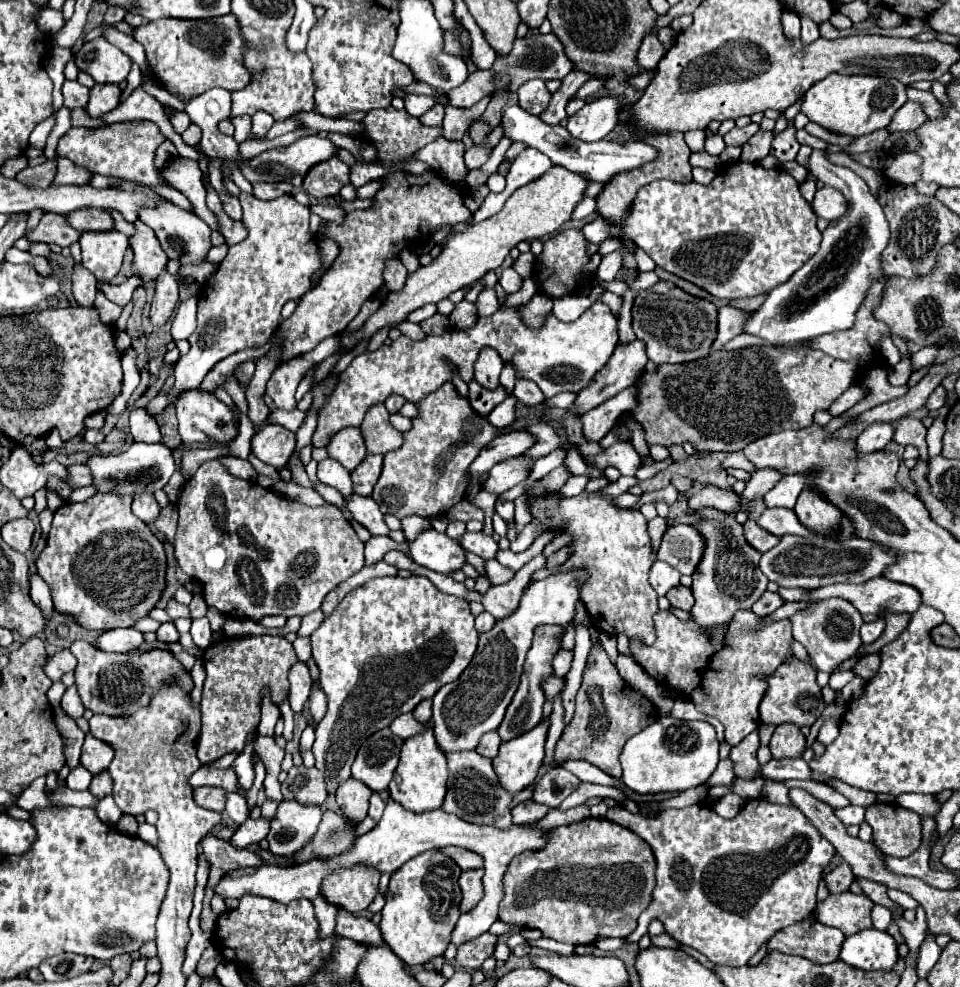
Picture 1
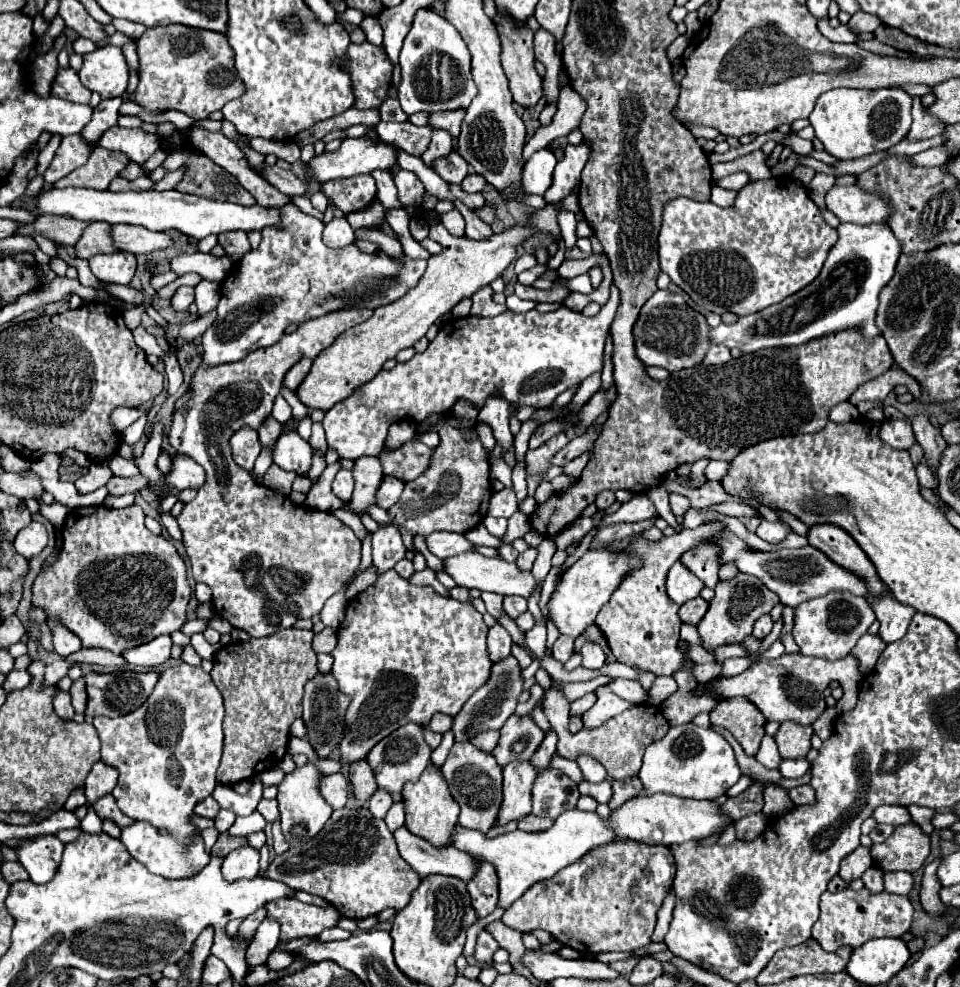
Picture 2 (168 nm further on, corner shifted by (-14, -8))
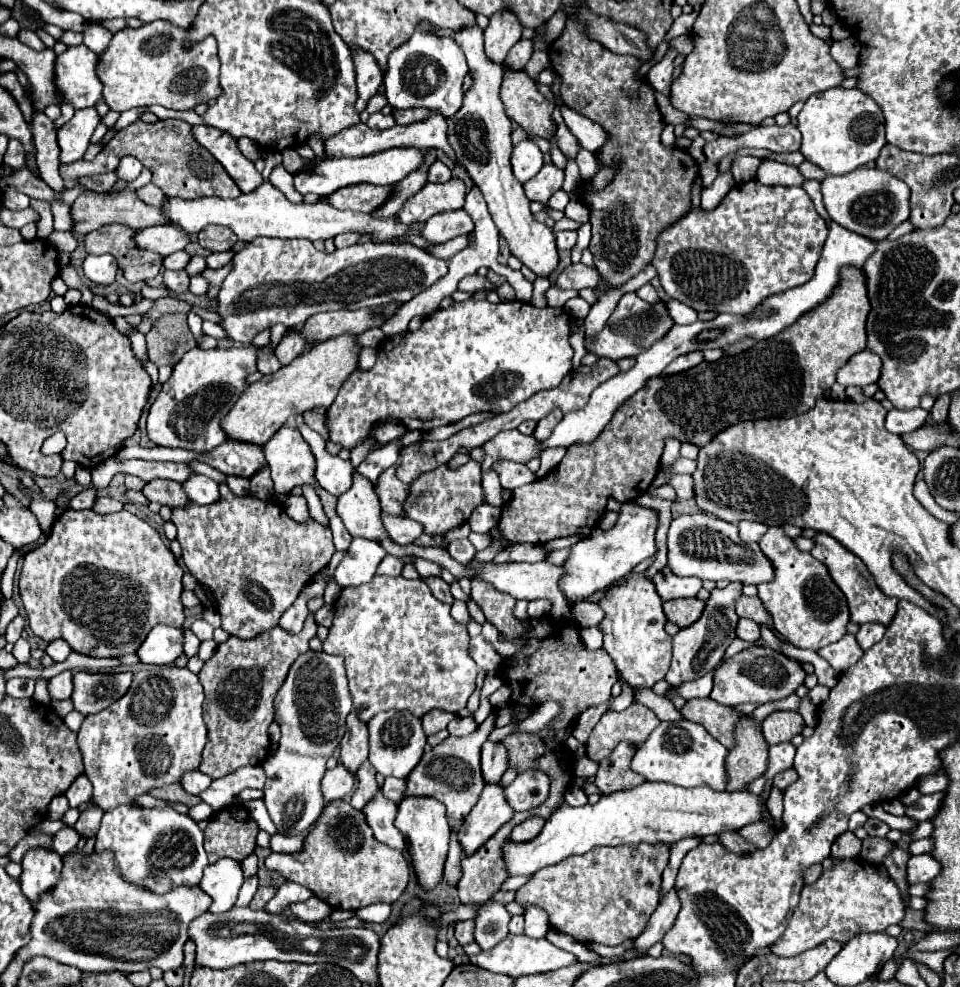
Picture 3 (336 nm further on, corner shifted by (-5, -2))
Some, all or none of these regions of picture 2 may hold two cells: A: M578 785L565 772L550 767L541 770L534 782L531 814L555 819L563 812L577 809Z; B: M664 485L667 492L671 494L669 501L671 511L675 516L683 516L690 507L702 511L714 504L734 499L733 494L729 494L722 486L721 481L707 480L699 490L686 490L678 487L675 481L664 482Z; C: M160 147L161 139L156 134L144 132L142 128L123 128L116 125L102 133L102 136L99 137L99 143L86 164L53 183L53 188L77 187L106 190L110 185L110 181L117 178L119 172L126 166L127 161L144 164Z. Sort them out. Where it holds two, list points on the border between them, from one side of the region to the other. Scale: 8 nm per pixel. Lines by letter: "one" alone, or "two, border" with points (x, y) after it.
A: one
B: two, border (670, 493), (682, 493), (689, 500), (691, 506)
C: two, border (97, 144), (108, 149), (119, 150), (129, 160)

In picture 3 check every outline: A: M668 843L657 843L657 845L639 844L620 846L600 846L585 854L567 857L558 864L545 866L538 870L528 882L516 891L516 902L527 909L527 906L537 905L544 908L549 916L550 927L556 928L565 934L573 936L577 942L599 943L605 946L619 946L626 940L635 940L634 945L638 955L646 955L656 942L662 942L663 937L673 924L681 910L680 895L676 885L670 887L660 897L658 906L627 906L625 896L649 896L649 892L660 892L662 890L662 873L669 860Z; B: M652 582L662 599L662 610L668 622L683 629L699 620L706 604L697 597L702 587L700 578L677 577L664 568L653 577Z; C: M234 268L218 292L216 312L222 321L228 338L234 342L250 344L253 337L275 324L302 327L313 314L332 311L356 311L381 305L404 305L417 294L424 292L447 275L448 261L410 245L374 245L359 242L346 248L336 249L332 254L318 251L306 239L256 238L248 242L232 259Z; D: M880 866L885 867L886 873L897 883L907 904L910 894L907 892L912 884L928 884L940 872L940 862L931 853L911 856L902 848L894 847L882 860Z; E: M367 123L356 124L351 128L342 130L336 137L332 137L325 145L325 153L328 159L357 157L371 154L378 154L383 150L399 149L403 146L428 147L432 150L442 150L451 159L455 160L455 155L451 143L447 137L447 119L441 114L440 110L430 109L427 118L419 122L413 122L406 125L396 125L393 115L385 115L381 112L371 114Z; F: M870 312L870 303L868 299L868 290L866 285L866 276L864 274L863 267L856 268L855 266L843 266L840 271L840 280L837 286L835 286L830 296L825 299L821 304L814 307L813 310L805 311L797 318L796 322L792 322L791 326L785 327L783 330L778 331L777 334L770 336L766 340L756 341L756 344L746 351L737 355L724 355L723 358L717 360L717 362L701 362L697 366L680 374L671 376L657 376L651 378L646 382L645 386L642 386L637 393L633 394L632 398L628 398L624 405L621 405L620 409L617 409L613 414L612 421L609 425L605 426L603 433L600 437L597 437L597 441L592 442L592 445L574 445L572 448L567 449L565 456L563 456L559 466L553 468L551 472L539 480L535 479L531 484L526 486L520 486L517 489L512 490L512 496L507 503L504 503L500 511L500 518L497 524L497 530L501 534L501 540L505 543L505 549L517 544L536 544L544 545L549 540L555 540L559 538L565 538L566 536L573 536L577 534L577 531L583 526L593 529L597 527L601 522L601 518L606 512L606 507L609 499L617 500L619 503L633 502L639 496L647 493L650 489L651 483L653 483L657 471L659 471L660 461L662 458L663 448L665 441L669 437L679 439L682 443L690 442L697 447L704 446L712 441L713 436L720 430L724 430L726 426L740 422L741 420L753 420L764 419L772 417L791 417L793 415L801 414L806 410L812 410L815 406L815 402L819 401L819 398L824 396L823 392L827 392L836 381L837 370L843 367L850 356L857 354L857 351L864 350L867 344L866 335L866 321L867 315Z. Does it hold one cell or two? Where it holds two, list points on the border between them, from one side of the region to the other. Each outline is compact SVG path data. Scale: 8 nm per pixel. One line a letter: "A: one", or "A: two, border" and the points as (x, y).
A: two, border (657, 906), (646, 921), (643, 931), (635, 940)
B: two, border (696, 597), (678, 597), (662, 601)
C: one
D: two, border (910, 855), (905, 862), (905, 880), (909, 885)
E: two, border (365, 124), (372, 129), (386, 129), (395, 125)
F: one

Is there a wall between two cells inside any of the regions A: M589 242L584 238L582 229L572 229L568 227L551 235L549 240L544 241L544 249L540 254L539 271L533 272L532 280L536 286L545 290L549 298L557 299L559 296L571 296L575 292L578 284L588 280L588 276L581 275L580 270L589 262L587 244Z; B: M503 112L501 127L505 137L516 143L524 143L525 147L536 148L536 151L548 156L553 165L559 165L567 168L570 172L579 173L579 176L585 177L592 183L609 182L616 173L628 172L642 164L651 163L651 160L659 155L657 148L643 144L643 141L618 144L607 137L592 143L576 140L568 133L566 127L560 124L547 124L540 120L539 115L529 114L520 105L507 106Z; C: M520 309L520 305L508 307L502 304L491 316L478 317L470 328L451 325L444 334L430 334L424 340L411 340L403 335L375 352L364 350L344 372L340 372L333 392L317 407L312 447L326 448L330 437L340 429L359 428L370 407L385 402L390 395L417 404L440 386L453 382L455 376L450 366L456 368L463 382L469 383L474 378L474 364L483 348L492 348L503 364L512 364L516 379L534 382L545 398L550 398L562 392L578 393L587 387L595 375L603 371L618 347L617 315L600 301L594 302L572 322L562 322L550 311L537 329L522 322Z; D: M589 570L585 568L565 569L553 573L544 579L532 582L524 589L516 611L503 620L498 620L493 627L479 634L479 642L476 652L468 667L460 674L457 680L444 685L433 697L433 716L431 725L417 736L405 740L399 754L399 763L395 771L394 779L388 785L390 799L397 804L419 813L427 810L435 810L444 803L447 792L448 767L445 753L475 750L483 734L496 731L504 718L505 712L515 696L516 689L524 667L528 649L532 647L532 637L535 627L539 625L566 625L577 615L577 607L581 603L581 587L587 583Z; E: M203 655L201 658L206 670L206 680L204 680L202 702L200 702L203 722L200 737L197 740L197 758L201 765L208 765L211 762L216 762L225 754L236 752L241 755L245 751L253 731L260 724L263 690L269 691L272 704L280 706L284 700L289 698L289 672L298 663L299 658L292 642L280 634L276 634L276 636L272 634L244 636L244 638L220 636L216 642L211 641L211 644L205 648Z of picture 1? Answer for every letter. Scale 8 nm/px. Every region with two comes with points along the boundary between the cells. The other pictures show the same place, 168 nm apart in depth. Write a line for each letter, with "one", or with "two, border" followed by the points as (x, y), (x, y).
A: one
B: one
C: one
D: two, border (431, 725), (435, 741), (445, 752)
E: one

